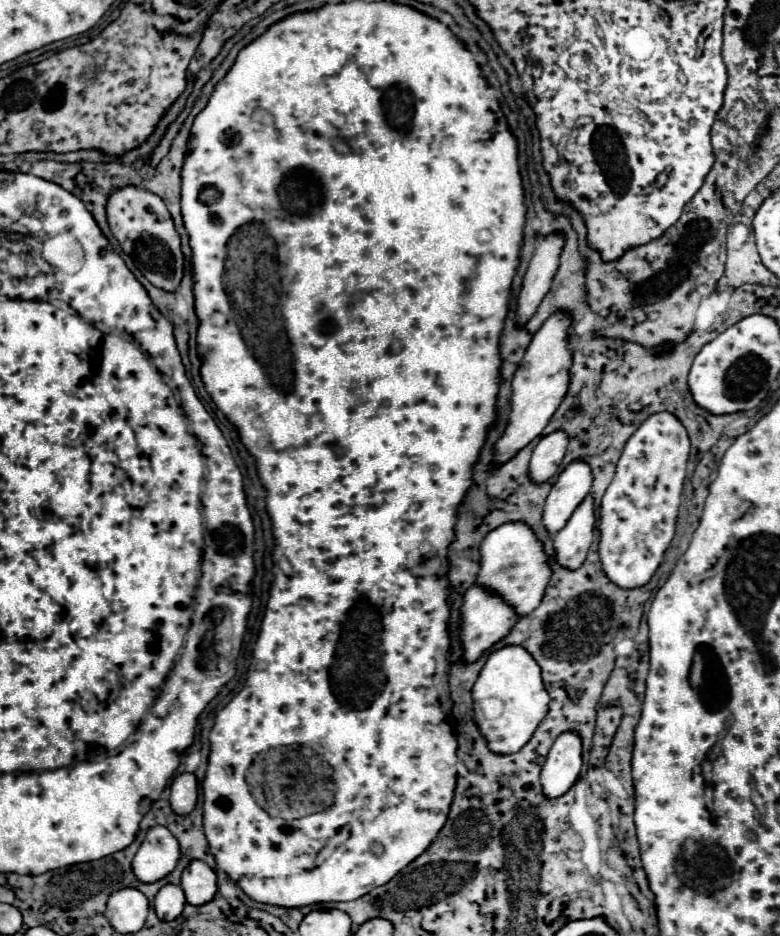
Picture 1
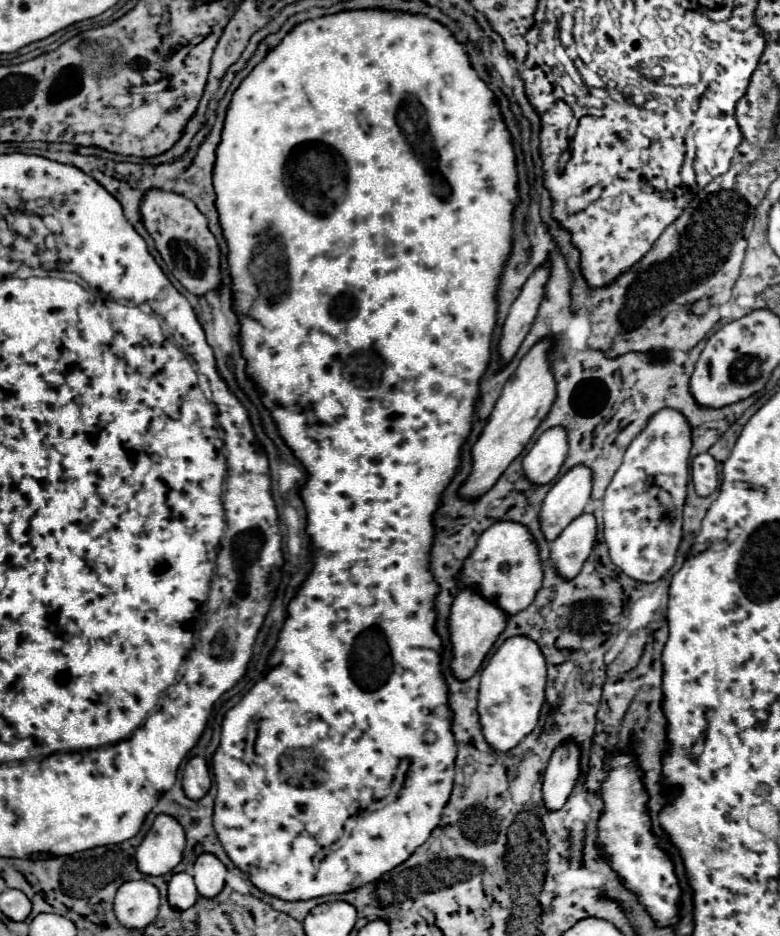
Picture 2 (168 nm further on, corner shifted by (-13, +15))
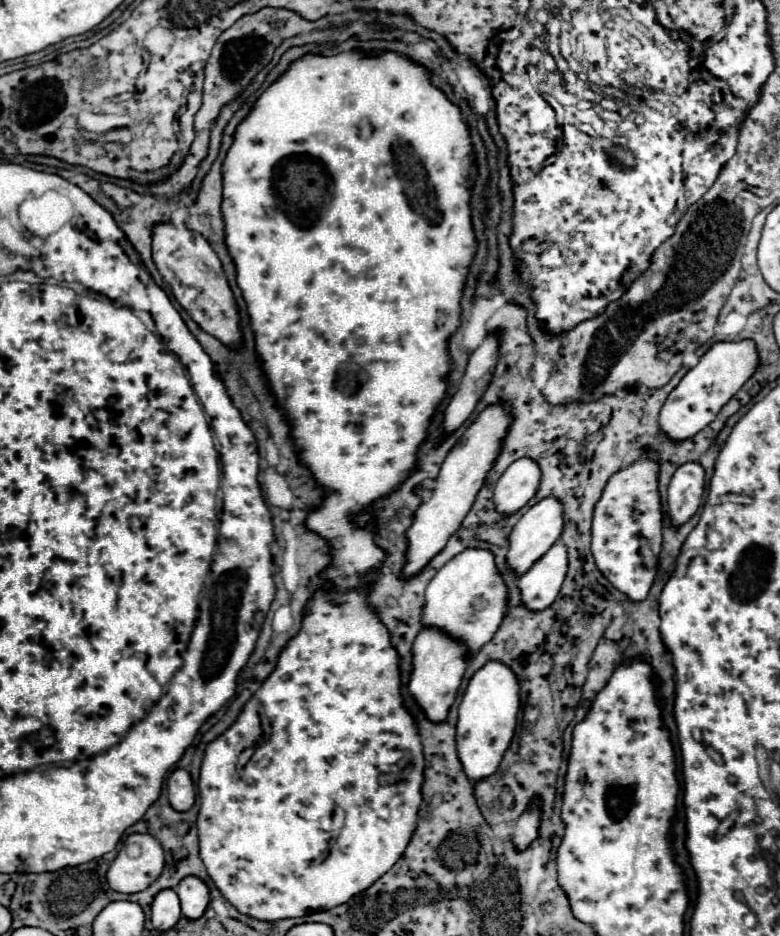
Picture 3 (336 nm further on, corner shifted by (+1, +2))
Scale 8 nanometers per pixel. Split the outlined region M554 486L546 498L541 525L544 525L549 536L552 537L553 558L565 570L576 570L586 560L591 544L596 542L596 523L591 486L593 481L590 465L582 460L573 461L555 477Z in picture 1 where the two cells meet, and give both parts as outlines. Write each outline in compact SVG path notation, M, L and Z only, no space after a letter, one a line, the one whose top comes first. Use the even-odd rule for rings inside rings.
M578 460L568 464L555 478L541 514L541 525L552 538L566 526L577 506L591 493L593 475L590 465Z
M593 496L586 498L572 513L566 526L552 538L553 558L565 570L576 570L586 560L591 544L596 542L596 523Z

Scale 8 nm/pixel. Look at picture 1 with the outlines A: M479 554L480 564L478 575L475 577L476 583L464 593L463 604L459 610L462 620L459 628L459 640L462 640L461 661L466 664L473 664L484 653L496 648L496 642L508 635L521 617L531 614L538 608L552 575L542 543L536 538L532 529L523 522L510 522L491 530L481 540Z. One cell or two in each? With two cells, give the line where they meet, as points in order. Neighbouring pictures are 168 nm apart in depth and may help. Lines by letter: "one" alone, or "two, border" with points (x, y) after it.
A: two, border (475, 583), (499, 595), (520, 617)

